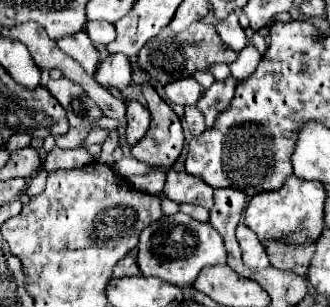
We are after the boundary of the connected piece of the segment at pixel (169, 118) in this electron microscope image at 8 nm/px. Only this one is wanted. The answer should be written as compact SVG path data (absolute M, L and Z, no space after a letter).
M142 82L140 86L146 98L146 106L152 114L152 122L146 136L132 146L132 156L152 168L170 168L178 160L184 144L180 120L174 110L158 96L150 82Z

